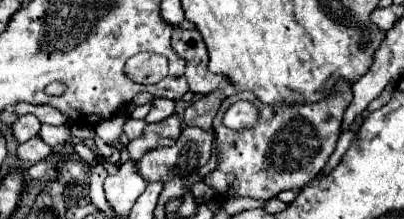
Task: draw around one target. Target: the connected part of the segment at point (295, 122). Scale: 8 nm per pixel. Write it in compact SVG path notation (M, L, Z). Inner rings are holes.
M339 83L339 93L327 97L325 101L313 105L295 105L295 107L271 107L263 105L253 93L235 93L227 97L213 121L213 129L217 135L217 153L221 155L221 163L217 163L215 171L211 171L203 183L215 191L215 199L221 201L231 197L251 197L251 199L269 199L285 189L303 189L311 179L319 175L331 153L335 151L339 129L343 121L343 113L351 103L351 85ZM235 101L249 101L251 105L259 105L259 121L251 129L227 129L223 125L223 113Z

